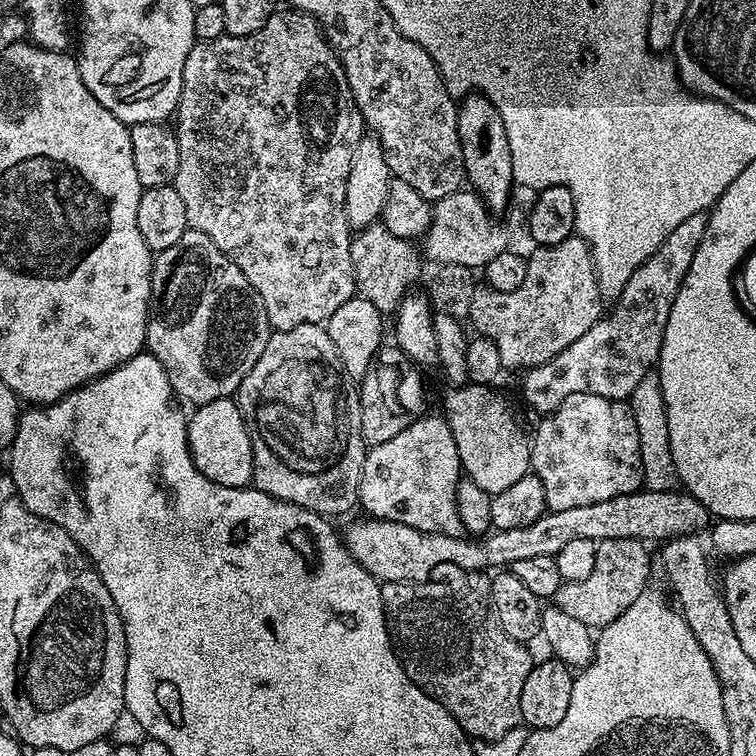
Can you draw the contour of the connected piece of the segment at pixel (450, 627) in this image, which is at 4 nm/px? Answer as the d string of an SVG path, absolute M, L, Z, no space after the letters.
M457 568L445 580L433 578L406 584L381 583L382 606L396 657L404 665L410 682L434 698L462 726L473 741L497 740L510 730L521 727L520 699L526 674L530 674L534 657L527 643L510 638L496 621L492 611L492 576L487 571L475 572Z

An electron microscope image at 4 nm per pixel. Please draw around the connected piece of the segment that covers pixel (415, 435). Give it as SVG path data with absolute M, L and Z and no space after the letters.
M425 414L415 420L402 434L394 434L390 442L368 448L362 466L359 507L365 508L369 517L390 522L402 522L402 526L414 526L414 530L459 536L464 532L462 518L456 505L456 488L462 479L462 465L458 458L458 446L454 434L443 415Z

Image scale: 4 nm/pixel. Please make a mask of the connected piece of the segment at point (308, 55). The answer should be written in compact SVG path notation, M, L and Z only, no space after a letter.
M277 10L254 34L245 36L223 35L213 40L201 40L193 44L182 70L182 94L176 103L174 131L178 138L178 174L174 186L186 206L186 222L189 228L198 230L226 254L246 274L246 282L254 286L262 306L266 306L269 329L285 332L303 324L323 325L342 306L342 302L357 295L354 266L352 265L352 237L348 226L344 199L346 198L346 178L350 174L350 162L354 146L366 135L366 125L356 105L354 94L348 85L344 68L335 50L324 39L320 23L305 12Z

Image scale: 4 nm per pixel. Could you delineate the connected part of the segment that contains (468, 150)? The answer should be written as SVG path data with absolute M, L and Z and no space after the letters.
M469 94L459 101L456 117L467 183L487 206L489 213L497 214L507 206L514 189L510 142L506 142L506 126L502 126L502 114L498 114L494 104L485 96Z

